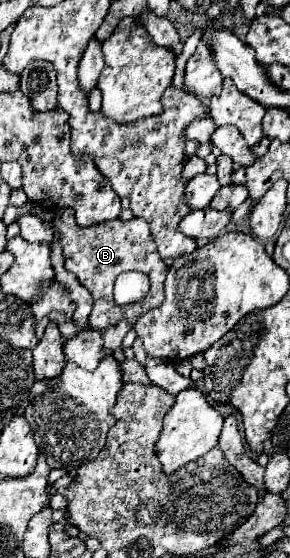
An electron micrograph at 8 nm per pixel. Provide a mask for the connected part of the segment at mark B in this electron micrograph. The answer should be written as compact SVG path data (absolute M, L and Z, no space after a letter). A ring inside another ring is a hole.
M65 208L59 210L53 226L61 238L61 248L65 256L65 268L77 276L77 280L93 294L95 306L93 314L89 316L89 326L95 330L107 330L109 326L115 326L119 320L129 320L131 324L137 322L137 318L145 312L149 312L153 306L159 306L163 302L163 284L165 284L165 274L167 266L161 260L157 246L151 238L151 230L143 218L133 218L129 222L123 222L119 218L103 222L101 226L91 226L91 228L81 228L75 222L73 210ZM125 270L137 270L149 276L149 292L145 298L139 302L119 306L113 300L113 284L115 278L125 272Z

